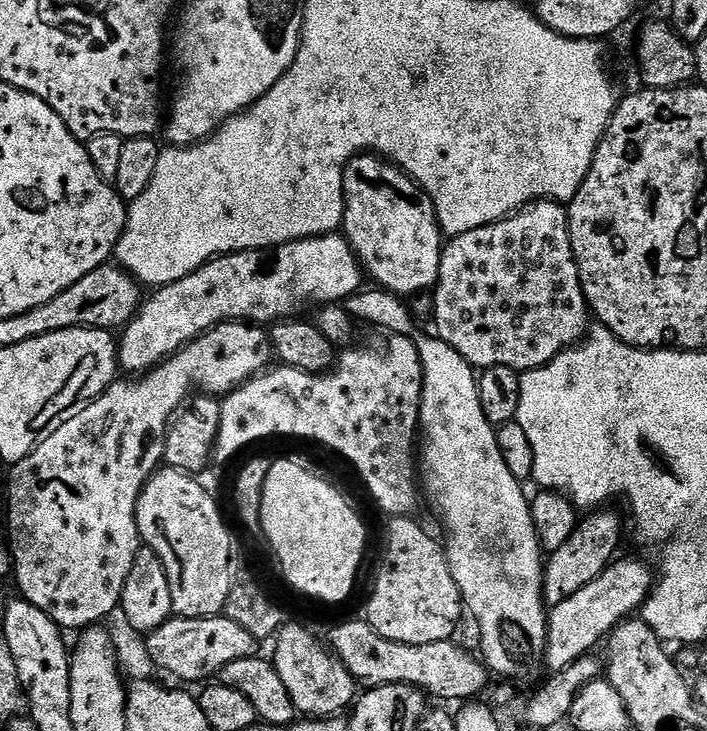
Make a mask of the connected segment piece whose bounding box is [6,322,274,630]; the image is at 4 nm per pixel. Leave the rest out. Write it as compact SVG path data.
M247 322L214 326L150 371L135 378L124 378L128 380L117 379L82 414L58 426L31 454L11 465L7 469L6 543L12 553L12 572L20 587L19 595L38 606L62 630L91 628L104 622L112 611L115 613L120 607L130 566L134 566L134 558L142 547L136 503L148 479L164 464L168 425L193 390L223 398L265 371L273 356L269 333L263 327Z

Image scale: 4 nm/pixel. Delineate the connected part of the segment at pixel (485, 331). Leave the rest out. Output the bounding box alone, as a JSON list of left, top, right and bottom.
[432,200,590,374]

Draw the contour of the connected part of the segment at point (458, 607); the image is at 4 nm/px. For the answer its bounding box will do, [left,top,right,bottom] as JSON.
[368,516,465,644]

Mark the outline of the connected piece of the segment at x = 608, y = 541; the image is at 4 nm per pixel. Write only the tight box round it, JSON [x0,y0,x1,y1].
[544,510,620,606]

